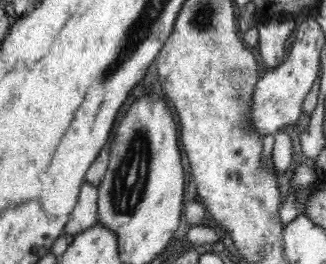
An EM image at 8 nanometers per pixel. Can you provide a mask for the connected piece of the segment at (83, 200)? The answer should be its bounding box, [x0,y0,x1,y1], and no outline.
[64,184,98,235]

